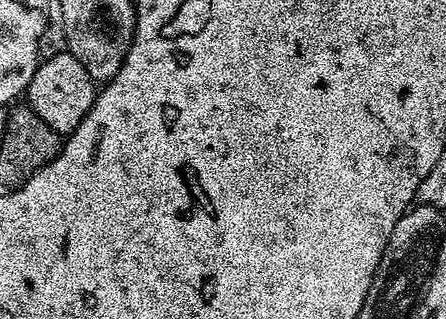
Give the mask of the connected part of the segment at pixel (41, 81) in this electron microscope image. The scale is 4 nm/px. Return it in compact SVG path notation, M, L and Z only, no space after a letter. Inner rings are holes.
M61 49L50 55L53 55L50 59L45 57L40 60L31 77L27 90L28 110L51 125L58 135L67 137L79 125L79 121L87 117L91 105L97 100L99 87L87 69L83 69L83 61L79 61L79 57L72 55L69 50Z

